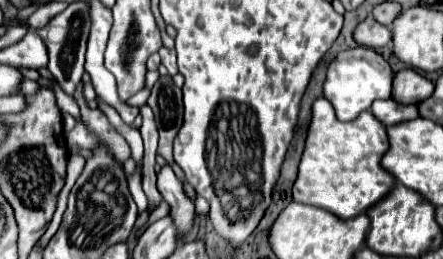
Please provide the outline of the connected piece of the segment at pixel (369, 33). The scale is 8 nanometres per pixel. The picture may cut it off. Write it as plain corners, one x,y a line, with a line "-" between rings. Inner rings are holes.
367,17
365,21
361,21
355,31
353,31
353,39
357,45
369,47
369,49
379,49
379,47
387,47
389,45
389,27
377,23
373,17

